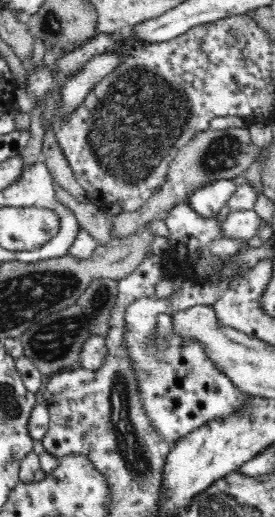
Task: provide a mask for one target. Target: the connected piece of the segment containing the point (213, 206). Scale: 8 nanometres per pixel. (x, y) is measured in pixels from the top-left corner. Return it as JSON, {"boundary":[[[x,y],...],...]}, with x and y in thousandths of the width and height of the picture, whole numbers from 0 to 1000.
{"boundary":[[[847,346],[796,348],[742,364],[724,364],[698,383],[684,387],[691,400],[742,420],[764,420],[829,395],[840,375],[862,366],[865,356]]]}

